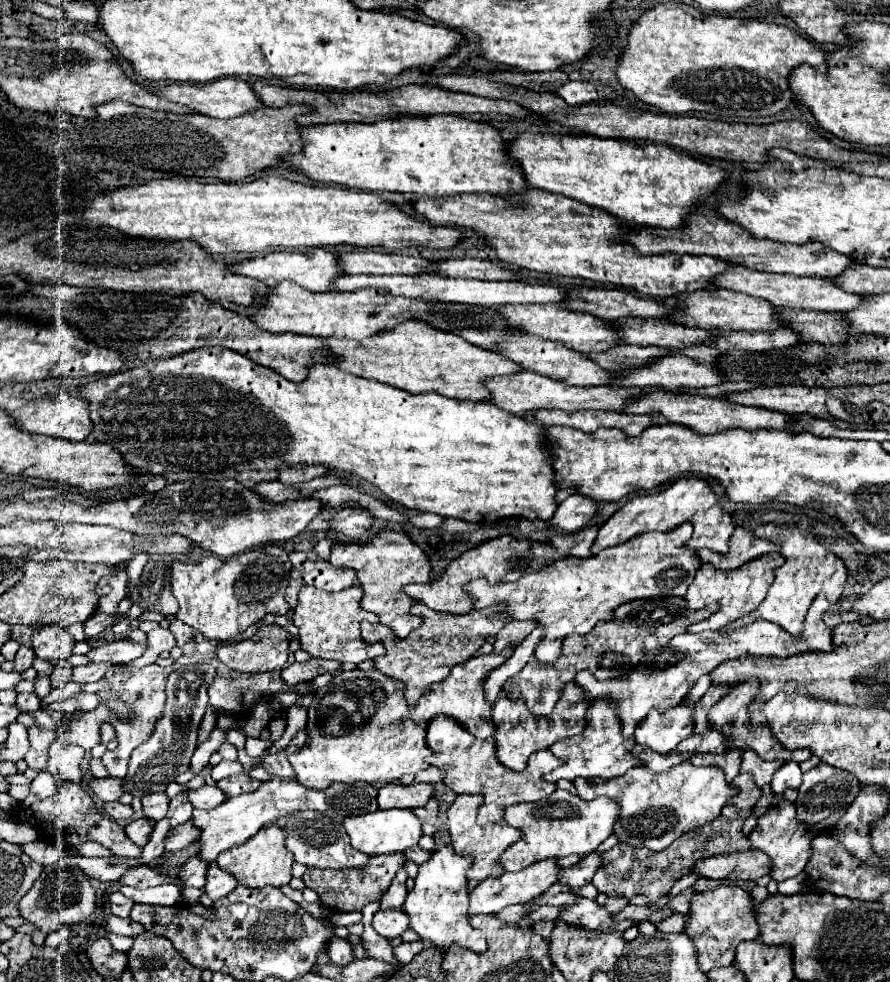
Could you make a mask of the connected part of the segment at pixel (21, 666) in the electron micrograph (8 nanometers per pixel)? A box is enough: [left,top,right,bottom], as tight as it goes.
[13,648,33,672]

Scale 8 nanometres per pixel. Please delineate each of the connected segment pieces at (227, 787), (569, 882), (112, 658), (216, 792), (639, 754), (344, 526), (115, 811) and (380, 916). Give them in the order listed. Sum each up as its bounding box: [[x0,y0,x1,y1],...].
[[217,774,261,796],[557,854,601,888],[85,628,147,664],[187,786,225,810],[631,744,691,772],[329,508,373,542],[103,802,133,822],[373,908,409,940]]

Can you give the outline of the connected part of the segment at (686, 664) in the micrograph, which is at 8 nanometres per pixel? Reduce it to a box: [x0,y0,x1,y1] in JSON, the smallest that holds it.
[575,596,839,738]

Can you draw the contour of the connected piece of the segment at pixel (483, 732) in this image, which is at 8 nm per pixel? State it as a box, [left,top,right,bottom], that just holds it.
[451,648,513,738]

